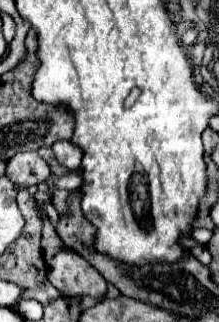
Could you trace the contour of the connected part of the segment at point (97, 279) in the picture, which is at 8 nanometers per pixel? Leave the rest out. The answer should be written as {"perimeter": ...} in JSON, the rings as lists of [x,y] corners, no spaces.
{"perimeter":[[[60,247],[60,251],[48,261],[48,267],[48,281],[52,281],[64,297],[90,295],[100,299],[106,293],[104,277],[68,247]]]}

